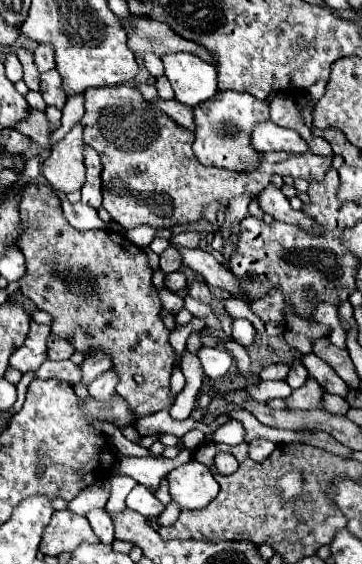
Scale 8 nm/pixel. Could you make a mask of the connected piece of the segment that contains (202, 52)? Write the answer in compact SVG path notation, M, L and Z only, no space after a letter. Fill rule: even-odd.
M142 16L142 18L136 18L136 26L132 30L126 24L124 24L124 28L128 32L128 48L138 58L144 52L152 52L158 58L162 58L164 54L170 54L170 52L190 52L190 54L202 58L204 62L216 64L214 56L206 48L174 34L164 22Z

